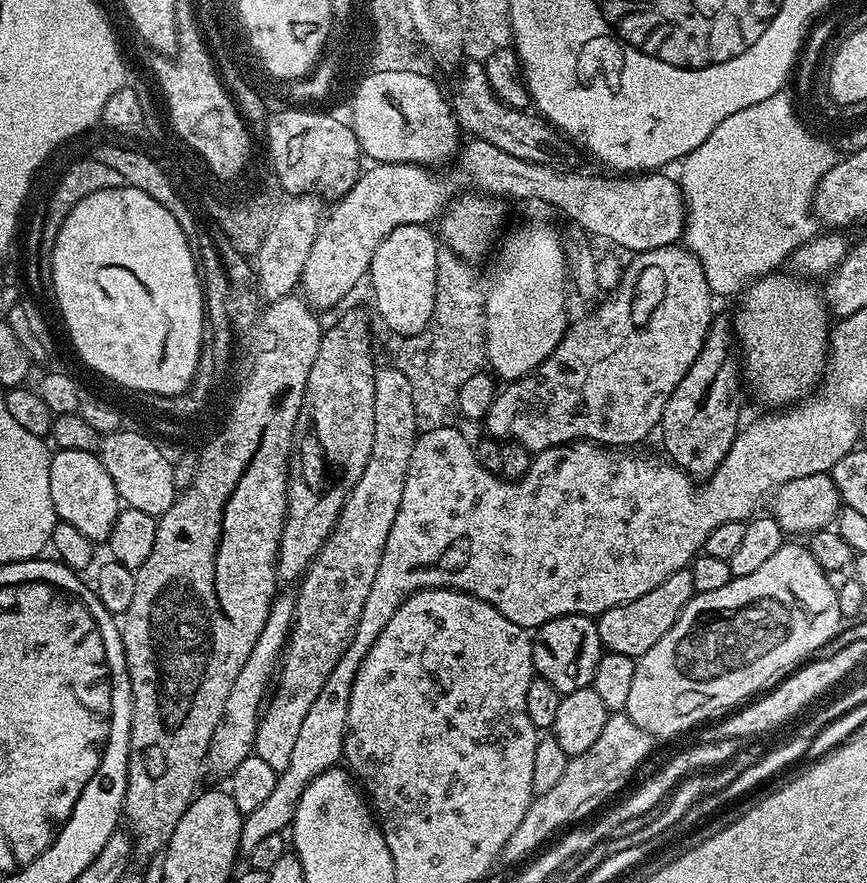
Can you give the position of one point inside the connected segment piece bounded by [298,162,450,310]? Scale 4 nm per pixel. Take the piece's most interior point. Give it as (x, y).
(389, 195)

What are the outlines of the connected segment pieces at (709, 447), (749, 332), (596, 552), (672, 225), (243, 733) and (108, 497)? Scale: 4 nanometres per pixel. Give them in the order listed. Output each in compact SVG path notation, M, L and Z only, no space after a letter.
M718 322L713 323L704 341L703 350L675 388L658 425L664 448L670 456L668 458L698 482L707 481L717 472L738 435L736 419L740 412L736 409L735 398L732 397L738 372L726 362L728 340L730 344L729 329Z
M776 270L749 283L740 300L740 309L730 323L735 343L736 340L740 343L740 352L744 355L743 379L744 376L748 379L749 386L762 403L772 404L768 406L791 406L809 395L821 379L830 352L830 312L821 293L816 293L808 284L799 284L795 275L783 276L782 273Z
M439 426L419 433L416 445L413 446L410 454L412 464L408 468L402 486L400 509L390 526L390 534L386 538L386 546L382 550L382 562L378 566L378 574L374 574L374 586L370 586L370 594L366 594L366 606L362 606L362 614L356 632L353 634L351 642L348 643L343 658L336 663L334 670L326 678L318 698L314 698L314 706L310 706L310 710L302 722L302 727L298 730L298 742L294 742L294 754L290 756L290 766L277 775L276 786L273 793L270 794L270 798L266 798L266 802L262 802L262 806L258 810L245 815L242 838L240 839L241 849L250 850L254 846L258 846L258 842L262 842L262 838L267 838L269 834L283 833L292 823L300 796L304 793L306 785L327 768L335 768L341 763L344 755L344 734L348 726L350 694L354 686L354 678L358 674L360 664L371 654L378 634L382 634L382 630L386 630L390 618L394 618L394 614L404 605L404 601L408 597L429 588L450 588L476 596L482 602L494 606L503 616L510 618L510 622L517 624L519 628L535 630L559 616L599 618L601 614L614 606L625 604L634 598L642 598L642 594L646 594L654 586L658 586L672 572L672 552L664 552L664 548L660 548L660 508L640 508L640 504L636 504L636 496L632 496L632 488L628 488L628 484L632 484L632 480L636 480L636 472L640 472L640 468L651 466L653 463L651 459L644 456L611 456L608 453L611 451L604 451L601 447L590 442L577 443L575 445L576 456L568 451L570 450L568 448L553 446L547 452L539 453L529 463L527 474L520 477L519 480L510 480L503 475L483 469L476 462L475 447L472 444L468 445L467 438L458 429L446 427Z
M645 174L591 177L584 194L577 199L564 196L560 206L587 235L610 240L632 254L677 243L686 227L686 197L679 181L664 174Z
M284 594L277 595L272 601L272 612L269 614L262 634L254 642L254 650L250 650L250 658L238 670L238 678L234 678L234 686L230 686L230 694L226 698L226 706L218 726L208 743L206 768L218 775L227 777L248 756L253 755L256 746L256 731L260 725L262 709L266 704L266 693L278 672L282 653L290 639L294 617L297 613L297 601Z
M62 448L51 453L50 498L57 517L63 523L75 526L79 533L94 542L107 541L122 509L118 490L110 482L110 474L102 466L96 452Z

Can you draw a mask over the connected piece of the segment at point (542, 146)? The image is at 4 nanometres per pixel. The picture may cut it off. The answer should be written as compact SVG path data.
M469 59L464 68L464 77L456 88L454 111L457 121L465 133L480 140L488 140L502 151L513 156L515 161L523 156L548 156L548 148L556 144L552 140L552 125L539 114L526 112L519 108L511 108L497 98L488 84L481 61Z

